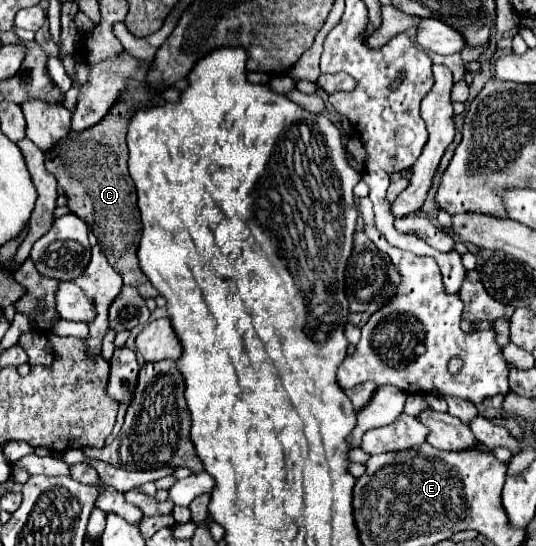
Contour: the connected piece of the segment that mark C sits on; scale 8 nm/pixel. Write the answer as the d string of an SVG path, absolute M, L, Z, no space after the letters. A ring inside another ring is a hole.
M129 79L125 89L121 91L121 97L117 97L117 101L113 103L105 119L101 119L101 123L81 133L71 131L49 153L45 153L45 165L49 173L53 173L57 183L65 189L67 207L91 227L111 267L123 277L123 283L133 285L141 293L141 297L155 297L157 291L151 287L151 283L139 269L139 261L135 255L141 239L141 221L139 221L135 185L127 173L125 133L127 133L131 109L139 107L149 99L159 99L159 97L145 91L141 83ZM105 149L109 151L109 157L113 155L113 163L105 163Z

